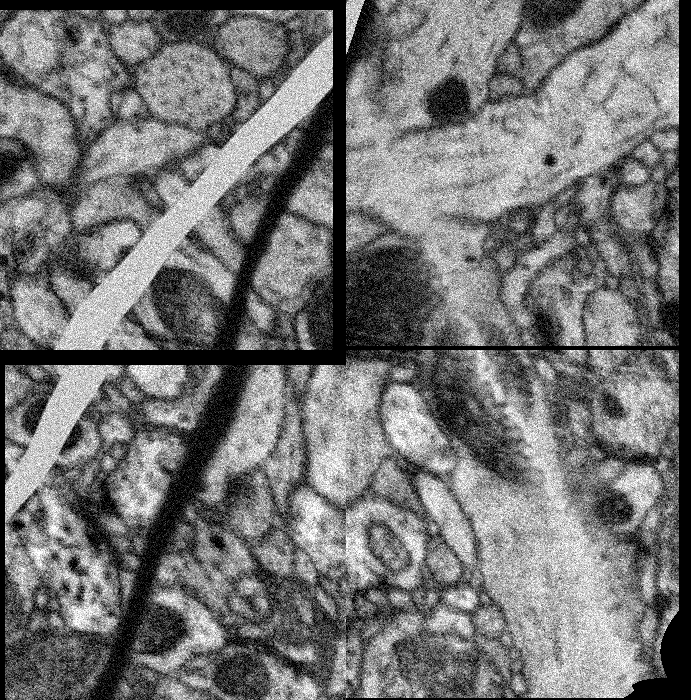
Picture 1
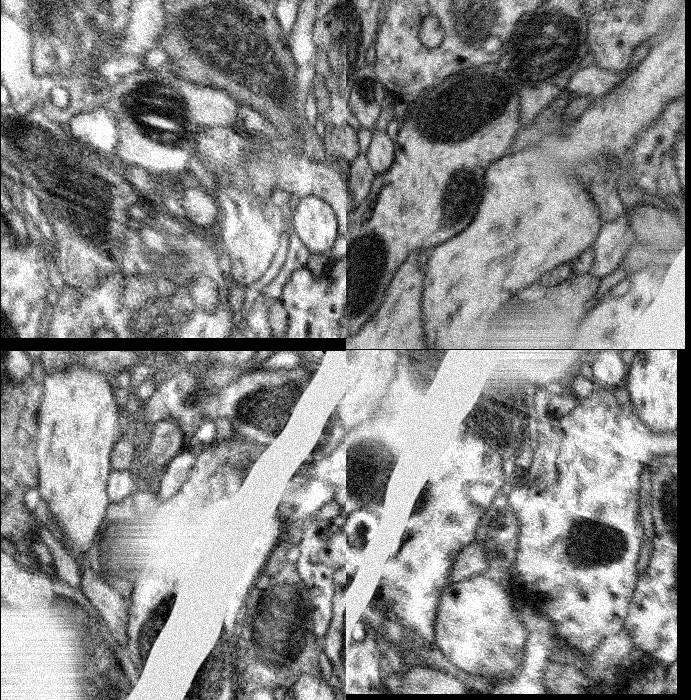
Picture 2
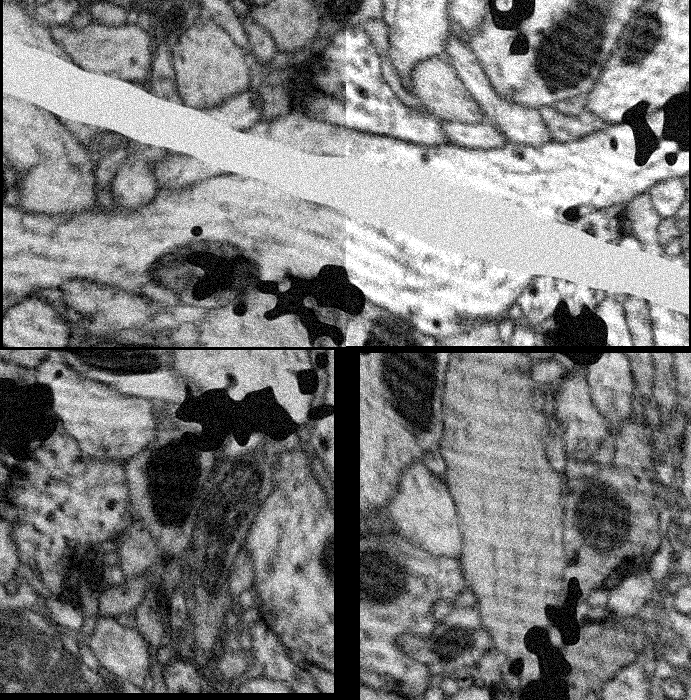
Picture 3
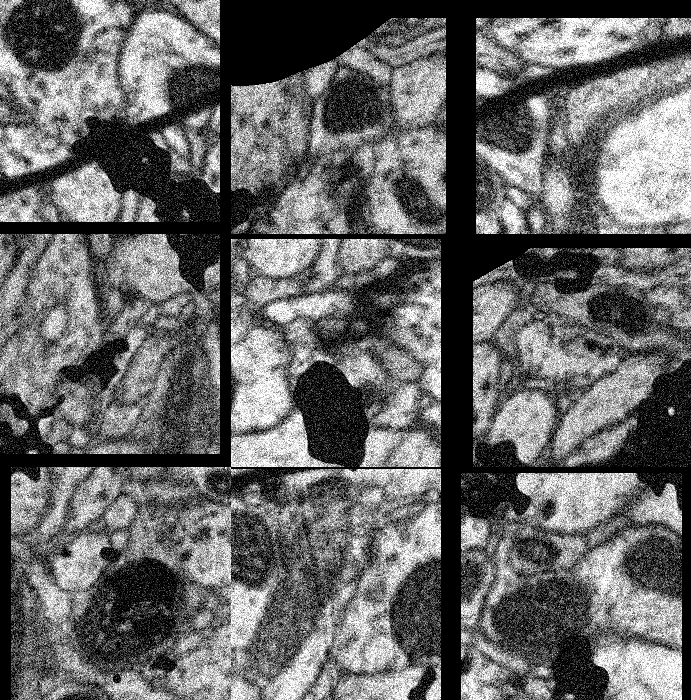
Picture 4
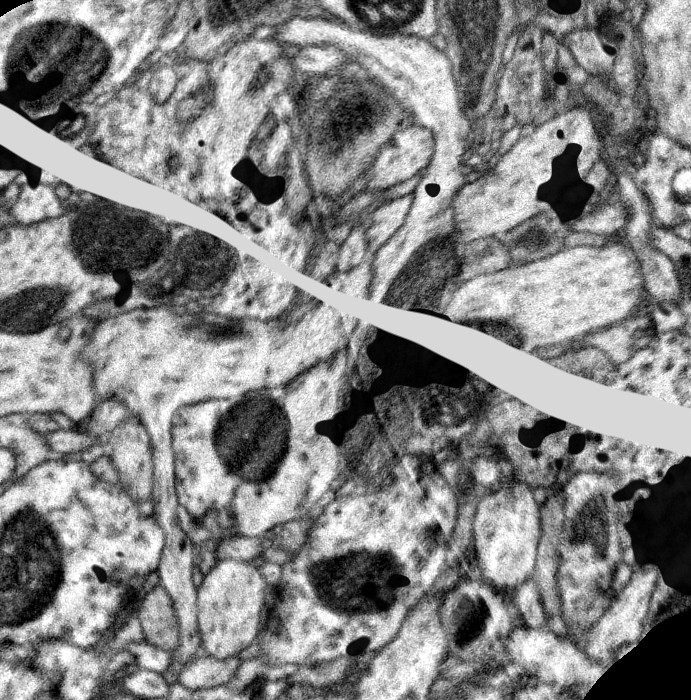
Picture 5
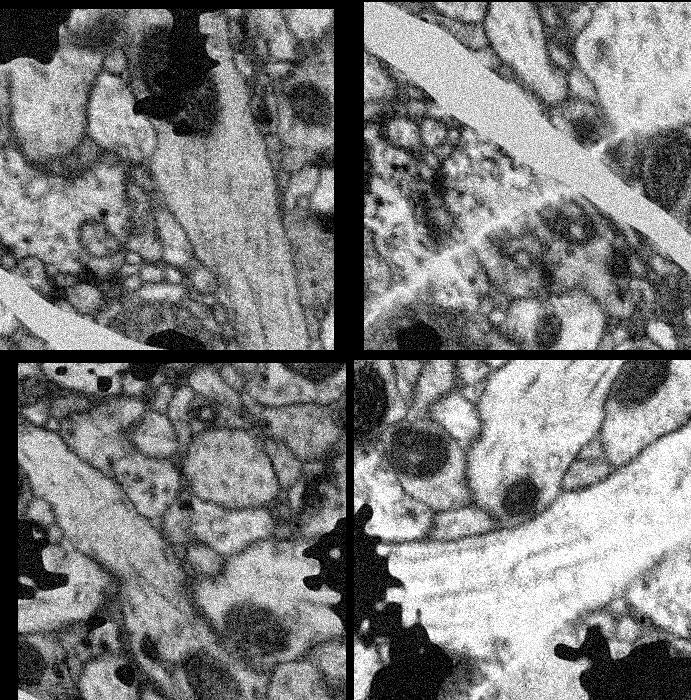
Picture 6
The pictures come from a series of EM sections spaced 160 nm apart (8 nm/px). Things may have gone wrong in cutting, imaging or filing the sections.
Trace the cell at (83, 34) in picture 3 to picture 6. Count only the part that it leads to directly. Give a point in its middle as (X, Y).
(156, 437)

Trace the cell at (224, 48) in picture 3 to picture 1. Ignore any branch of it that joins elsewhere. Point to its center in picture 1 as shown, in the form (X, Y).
(186, 84)

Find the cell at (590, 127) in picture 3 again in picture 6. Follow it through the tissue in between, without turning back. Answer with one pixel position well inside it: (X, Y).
(580, 476)

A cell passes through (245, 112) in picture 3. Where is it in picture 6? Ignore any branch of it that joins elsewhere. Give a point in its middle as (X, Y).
(190, 519)

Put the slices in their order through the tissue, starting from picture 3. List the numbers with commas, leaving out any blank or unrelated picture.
3, 6, 1, 4, 5, 2

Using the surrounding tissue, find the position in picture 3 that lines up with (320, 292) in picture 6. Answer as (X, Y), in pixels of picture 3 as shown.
(593, 696)

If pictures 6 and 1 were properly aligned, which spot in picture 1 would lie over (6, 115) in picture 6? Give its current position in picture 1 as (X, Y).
(301, 428)

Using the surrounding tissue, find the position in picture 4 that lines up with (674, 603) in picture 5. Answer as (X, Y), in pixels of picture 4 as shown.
(336, 125)

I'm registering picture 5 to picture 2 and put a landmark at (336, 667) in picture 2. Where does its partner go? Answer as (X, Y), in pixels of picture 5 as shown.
(569, 498)

